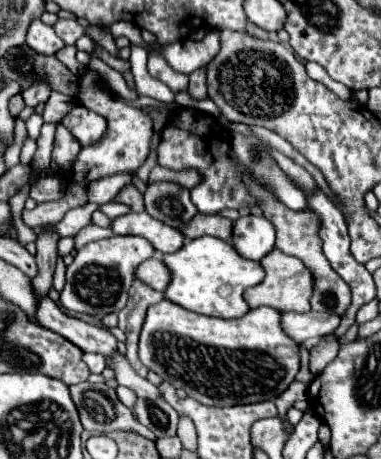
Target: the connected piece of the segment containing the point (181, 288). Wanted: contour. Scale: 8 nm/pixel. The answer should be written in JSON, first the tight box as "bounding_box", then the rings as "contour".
{"bounding_box":[162,238,264,318],"contour":[[[194,238],[178,252],[164,254],[162,262],[172,274],[164,296],[186,310],[216,318],[244,316],[250,310],[242,298],[244,290],[256,286],[264,278],[264,270],[258,262],[242,258],[228,242],[218,238]]]}

